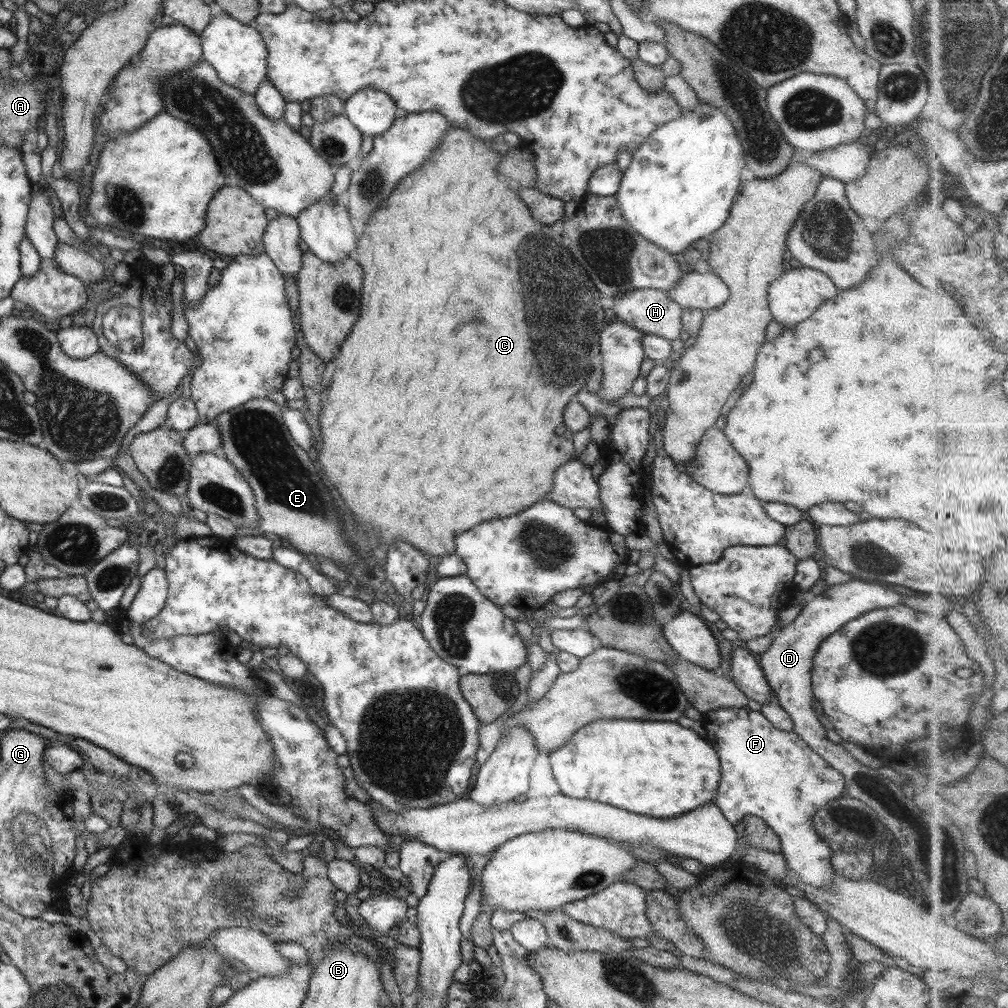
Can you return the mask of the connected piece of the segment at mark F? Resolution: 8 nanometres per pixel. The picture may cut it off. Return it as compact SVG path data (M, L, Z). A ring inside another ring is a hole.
M749 707L741 708L718 708L712 711L706 712L702 715L701 723L703 730L705 730L705 742L711 744L713 750L717 753L719 764L720 764L720 779L716 790L716 795L713 797L712 802L717 806L717 809L721 811L721 815L725 818L725 821L729 821L729 824L735 825L739 820L743 819L743 816L757 816L761 820L765 821L766 826L771 828L777 835L780 842L780 853L784 858L785 874L784 880L786 882L802 882L808 884L813 888L818 886L828 886L834 877L834 870L832 869L830 860L832 857L831 849L825 844L824 840L820 839L817 831L813 828L812 820L813 815L821 806L835 800L841 796L845 796L844 790L844 778L833 770L818 754L815 754L792 730L782 731L781 729L775 728L761 713L749 709Z

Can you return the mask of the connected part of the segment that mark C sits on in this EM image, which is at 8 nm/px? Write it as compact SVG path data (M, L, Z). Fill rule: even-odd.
M447 127L441 140L436 144L436 148L433 147L430 150L429 156L415 170L411 170L407 176L403 176L397 182L393 187L393 192L382 200L376 209L373 209L370 217L364 222L361 237L356 242L357 264L362 268L360 313L351 332L342 342L338 355L331 360L331 362L334 361L335 369L325 387L325 400L322 400L321 410L317 416L321 442L323 442L321 444L323 448L319 452L319 464L323 468L323 474L337 488L345 506L365 526L369 536L377 532L377 536L383 538L379 542L385 542L385 544L389 544L395 536L415 538L407 542L411 546L417 546L421 552L427 552L427 556L439 559L455 554L453 552L455 545L451 538L455 532L473 528L491 518L511 516L513 513L525 510L533 503L542 501L552 489L553 475L557 468L574 459L572 432L565 428L562 412L566 404L574 398L577 390L584 387L585 379L593 370L591 358L597 356L600 350L599 333L605 326L603 312L601 312L604 301L585 271L570 254L568 240L561 234L560 226L539 224L531 216L518 192L497 178L497 162L502 159L502 155L490 149L485 144L485 140L487 139L481 140L469 132L463 132L460 128ZM425 276L437 284L439 282L443 284L443 290L437 290L435 294L437 308L425 302L421 308L415 308L413 304L413 288L415 284L419 286L421 280L425 282ZM473 284L477 284L475 288L479 288L481 296L483 294L487 296L487 302L481 306L481 310L475 310L475 314L467 306L467 302L461 300L463 286L473 288ZM565 308L569 310L573 308L575 316L565 316ZM435 470L443 474L439 476L421 474L421 472L435 472Z

